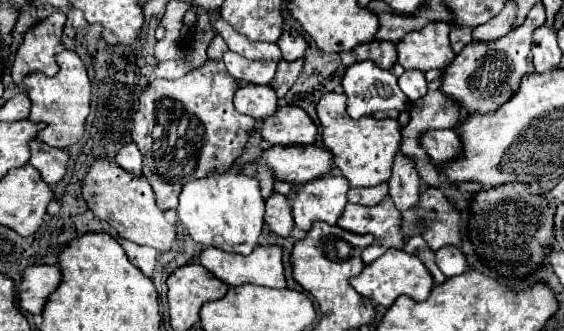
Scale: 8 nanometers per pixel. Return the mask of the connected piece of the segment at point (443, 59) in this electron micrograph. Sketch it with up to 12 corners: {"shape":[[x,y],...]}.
{"shape":[[435,22],[397,44],[405,70],[443,70],[455,60],[449,24]]}

